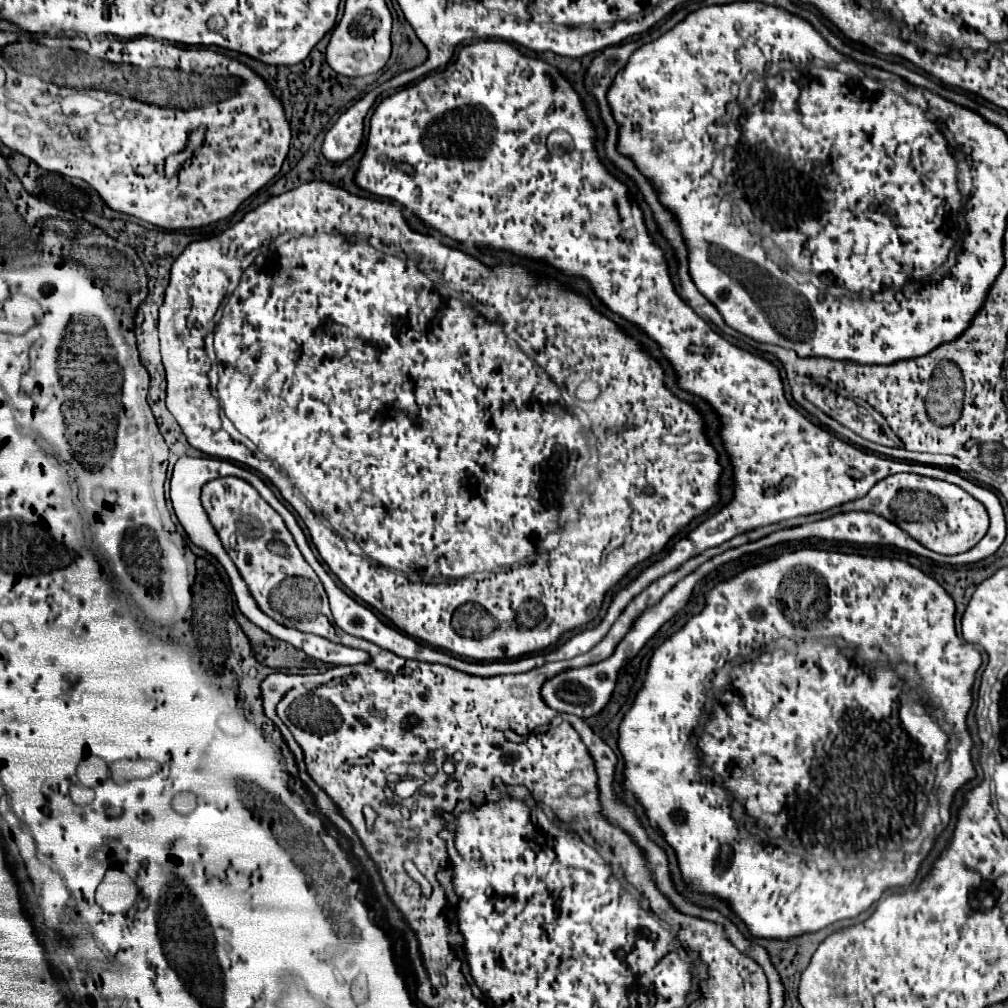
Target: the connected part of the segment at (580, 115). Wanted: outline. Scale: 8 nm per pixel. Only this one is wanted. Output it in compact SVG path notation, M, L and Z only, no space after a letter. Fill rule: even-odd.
M476 41L462 47L456 61L446 69L392 93L378 103L370 117L366 149L358 163L354 183L372 195L386 197L404 205L426 227L440 231L442 235L466 247L474 245L480 253L506 251L536 263L550 265L562 275L584 277L594 295L612 313L630 321L638 331L648 333L648 337L656 341L660 353L666 357L666 361L672 363L674 373L684 373L684 381L676 377L678 387L694 397L704 399L718 415L718 435L732 463L732 501L722 511L702 521L684 539L676 541L660 561L638 573L632 583L618 589L602 623L594 629L576 633L566 643L544 655L530 655L516 661L478 663L452 657L428 645L418 645L416 639L394 627L388 627L366 605L346 595L314 557L296 517L282 501L278 501L272 489L254 471L248 471L246 467L226 459L180 457L174 465L170 491L176 517L192 543L206 549L222 563L230 577L240 611L254 625L324 663L344 665L344 661L360 661L358 649L350 649L318 635L280 625L272 617L260 613L246 581L224 551L220 537L208 519L208 513L200 505L202 485L222 475L236 475L252 483L262 499L282 515L286 527L294 535L298 549L304 553L304 559L320 577L330 599L330 609L334 611L334 623L342 631L376 643L404 659L440 663L482 677L524 673L544 665L546 661L562 661L580 653L588 653L588 649L592 649L600 637L608 633L612 621L616 621L624 605L628 605L628 601L632 601L632 597L636 597L636 593L640 593L646 585L656 581L660 573L668 573L668 569L676 569L676 565L688 561L688 557L696 557L704 549L716 547L744 531L752 531L756 527L798 515L820 513L846 501L860 499L874 487L874 483L896 473L916 473L962 487L966 493L978 499L990 515L990 529L986 537L970 551L948 557L926 549L898 525L876 513L850 511L820 519L816 523L770 533L764 537L764 547L788 541L788 533L792 533L792 541L820 537L864 545L896 545L900 549L948 565L976 563L998 551L1006 537L1006 523L1002 505L992 489L976 485L958 473L940 467L894 461L862 451L852 443L838 439L822 425L806 419L788 403L784 397L784 383L780 373L768 359L752 355L720 337L702 317L694 313L686 301L680 299L672 285L664 251L652 241L640 205L634 205L628 199L628 187L606 169L594 143L596 131L588 119L582 97L554 65L548 65L542 59L526 57L520 49L504 41ZM556 129L564 129L574 139L574 149L560 157L552 155L546 147L548 135ZM298 633L304 637L304 643L298 643Z

